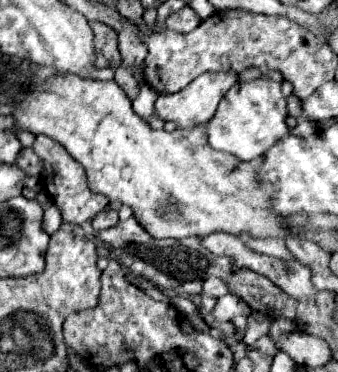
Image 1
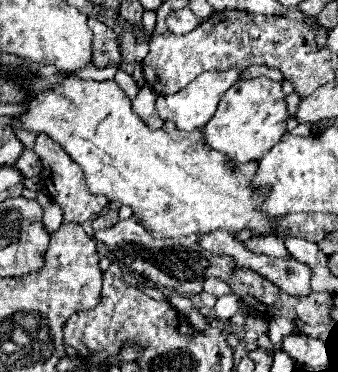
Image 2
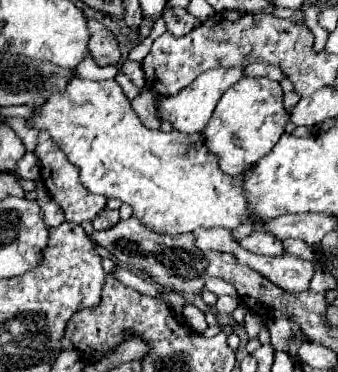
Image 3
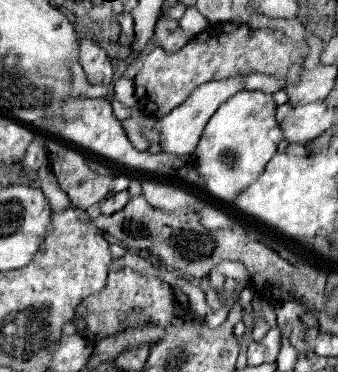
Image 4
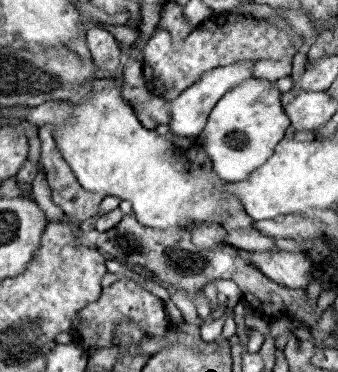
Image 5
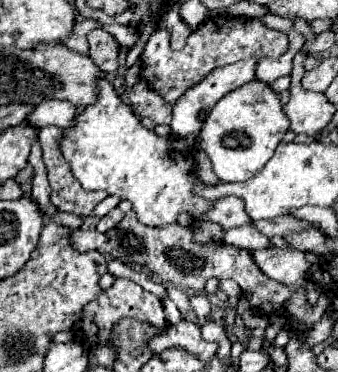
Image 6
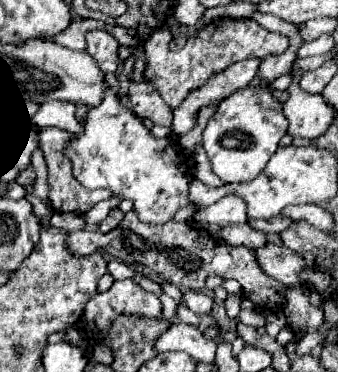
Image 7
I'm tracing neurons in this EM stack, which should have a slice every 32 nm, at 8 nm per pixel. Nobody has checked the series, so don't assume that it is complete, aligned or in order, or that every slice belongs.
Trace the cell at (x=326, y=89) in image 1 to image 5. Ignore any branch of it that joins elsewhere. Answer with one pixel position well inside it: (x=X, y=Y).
(x=310, y=112)

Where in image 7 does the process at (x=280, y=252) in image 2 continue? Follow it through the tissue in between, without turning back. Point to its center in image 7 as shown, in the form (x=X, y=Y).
(x=234, y=235)

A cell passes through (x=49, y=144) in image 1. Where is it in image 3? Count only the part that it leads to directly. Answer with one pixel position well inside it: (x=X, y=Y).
(x=62, y=178)

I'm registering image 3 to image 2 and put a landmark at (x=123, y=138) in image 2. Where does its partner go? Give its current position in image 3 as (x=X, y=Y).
(x=123, y=138)

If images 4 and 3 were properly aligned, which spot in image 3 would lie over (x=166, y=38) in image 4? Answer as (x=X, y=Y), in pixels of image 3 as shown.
(x=172, y=23)

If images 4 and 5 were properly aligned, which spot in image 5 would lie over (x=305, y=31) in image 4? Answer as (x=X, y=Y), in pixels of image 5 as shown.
(x=309, y=21)

